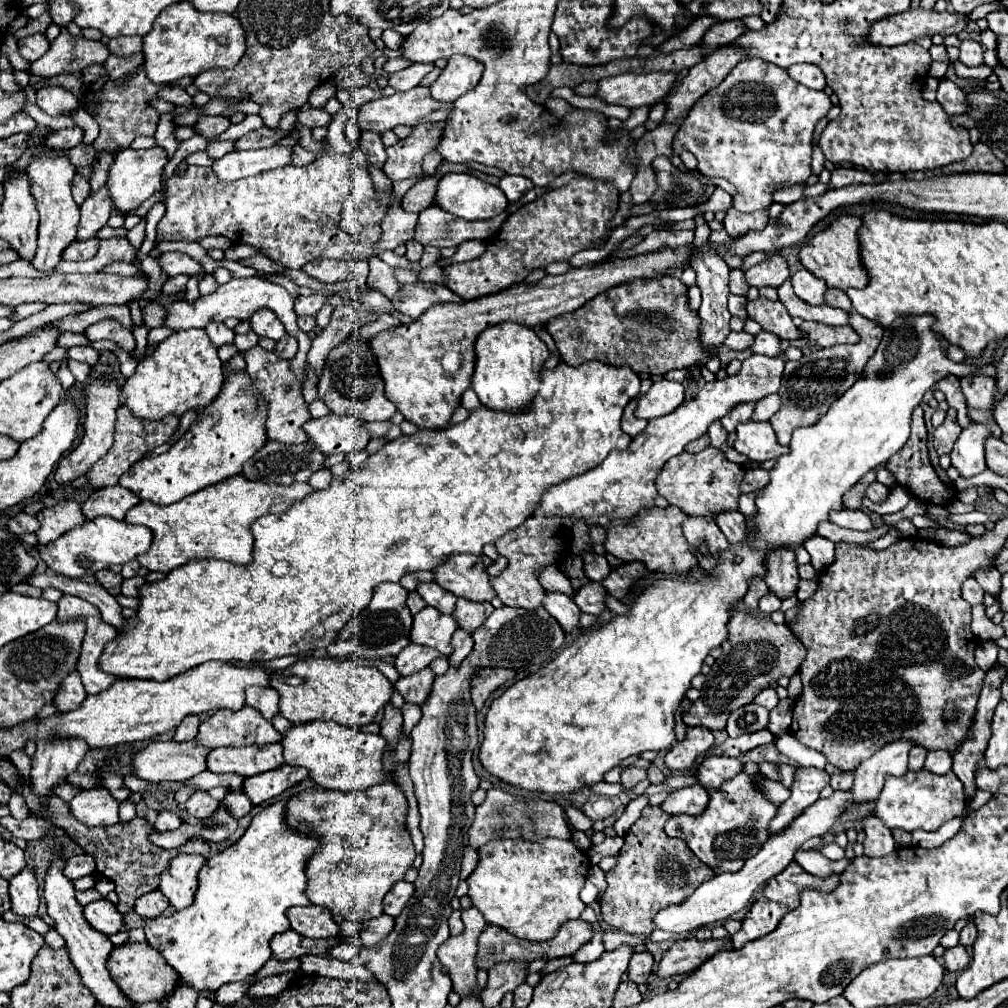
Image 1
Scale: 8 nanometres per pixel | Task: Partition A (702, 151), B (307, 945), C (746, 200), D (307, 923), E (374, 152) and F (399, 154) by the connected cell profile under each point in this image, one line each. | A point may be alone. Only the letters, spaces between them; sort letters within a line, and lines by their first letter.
A C
B
D
E
F

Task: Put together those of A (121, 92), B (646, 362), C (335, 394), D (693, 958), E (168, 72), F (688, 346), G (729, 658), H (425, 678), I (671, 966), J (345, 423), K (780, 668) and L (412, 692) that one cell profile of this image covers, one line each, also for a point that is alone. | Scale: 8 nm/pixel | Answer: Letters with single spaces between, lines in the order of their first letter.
A
B F
C
D I
E
G K
H L
J

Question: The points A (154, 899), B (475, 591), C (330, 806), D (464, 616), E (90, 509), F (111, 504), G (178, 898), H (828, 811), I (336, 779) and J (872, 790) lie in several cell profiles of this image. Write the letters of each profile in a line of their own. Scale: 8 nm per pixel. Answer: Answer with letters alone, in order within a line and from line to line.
A
B
C
D
E F
G
H
I
J

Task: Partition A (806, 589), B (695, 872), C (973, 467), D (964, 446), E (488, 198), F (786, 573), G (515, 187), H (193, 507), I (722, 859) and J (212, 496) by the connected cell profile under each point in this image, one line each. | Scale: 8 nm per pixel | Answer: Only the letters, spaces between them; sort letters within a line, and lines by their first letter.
A
B
C D
E
F
G
H J
I

